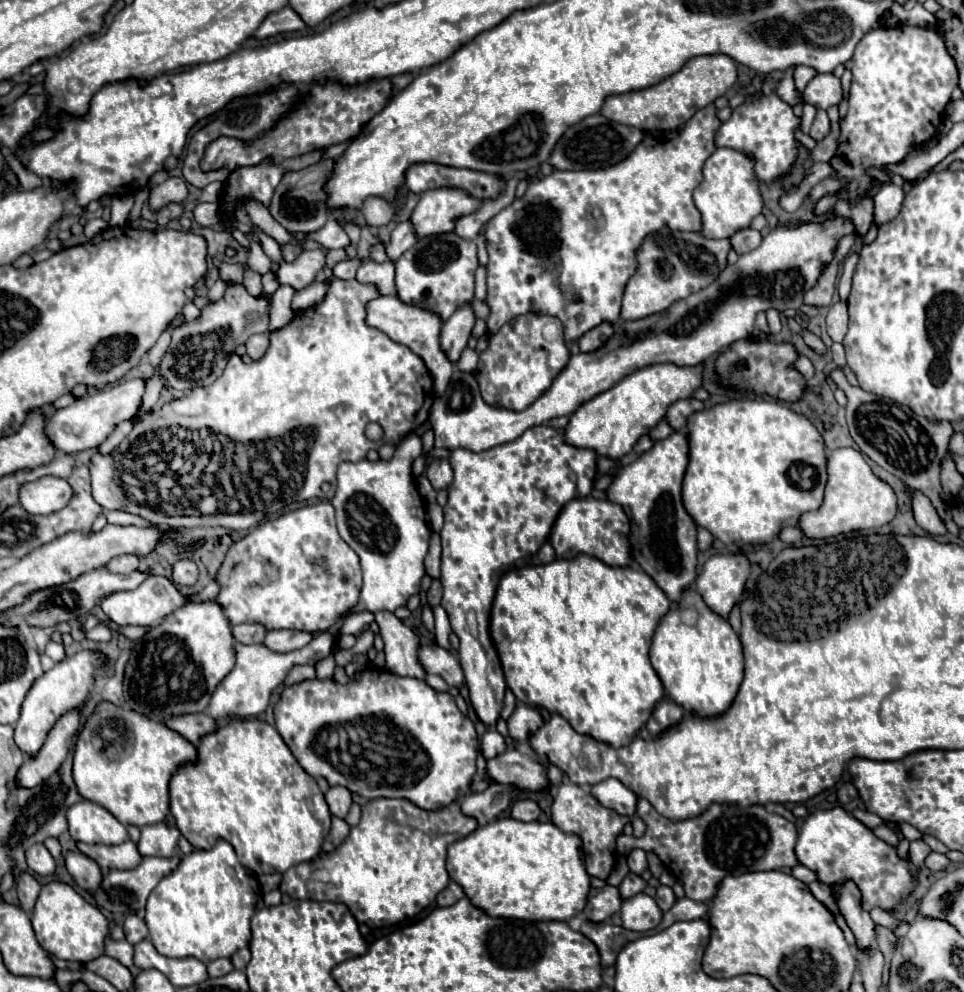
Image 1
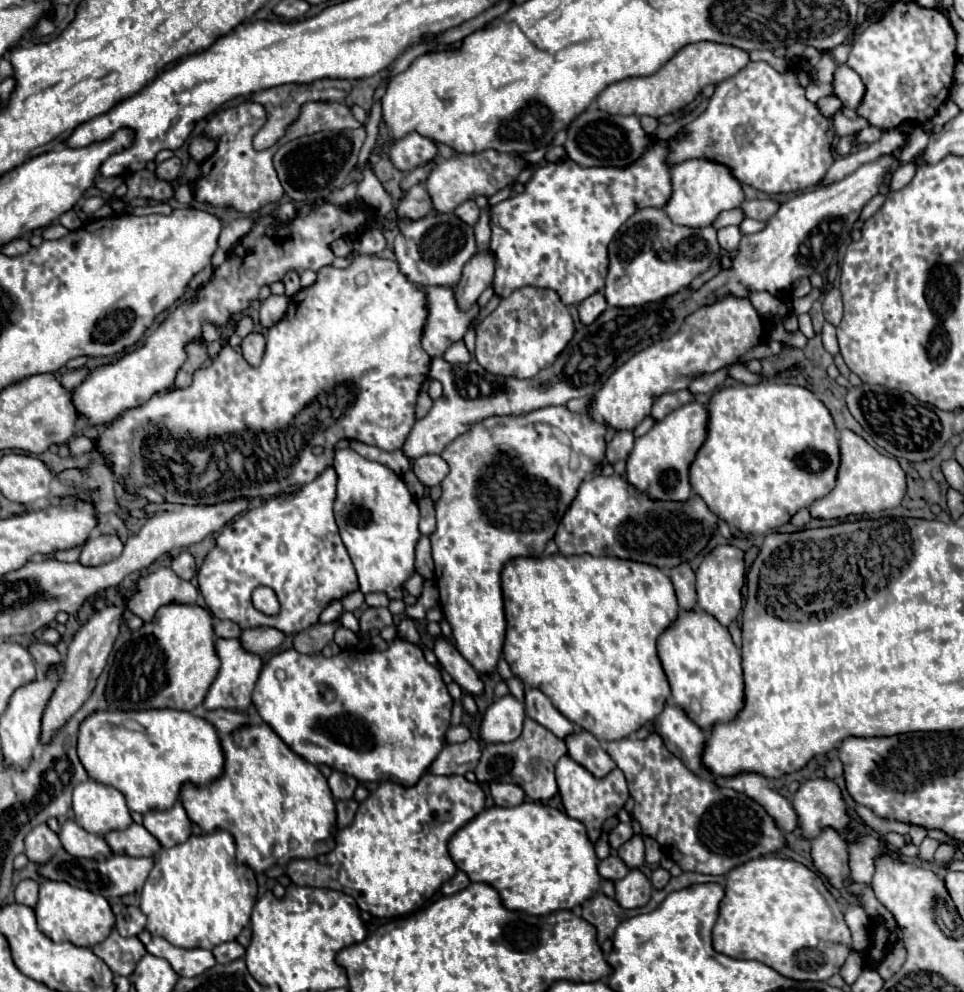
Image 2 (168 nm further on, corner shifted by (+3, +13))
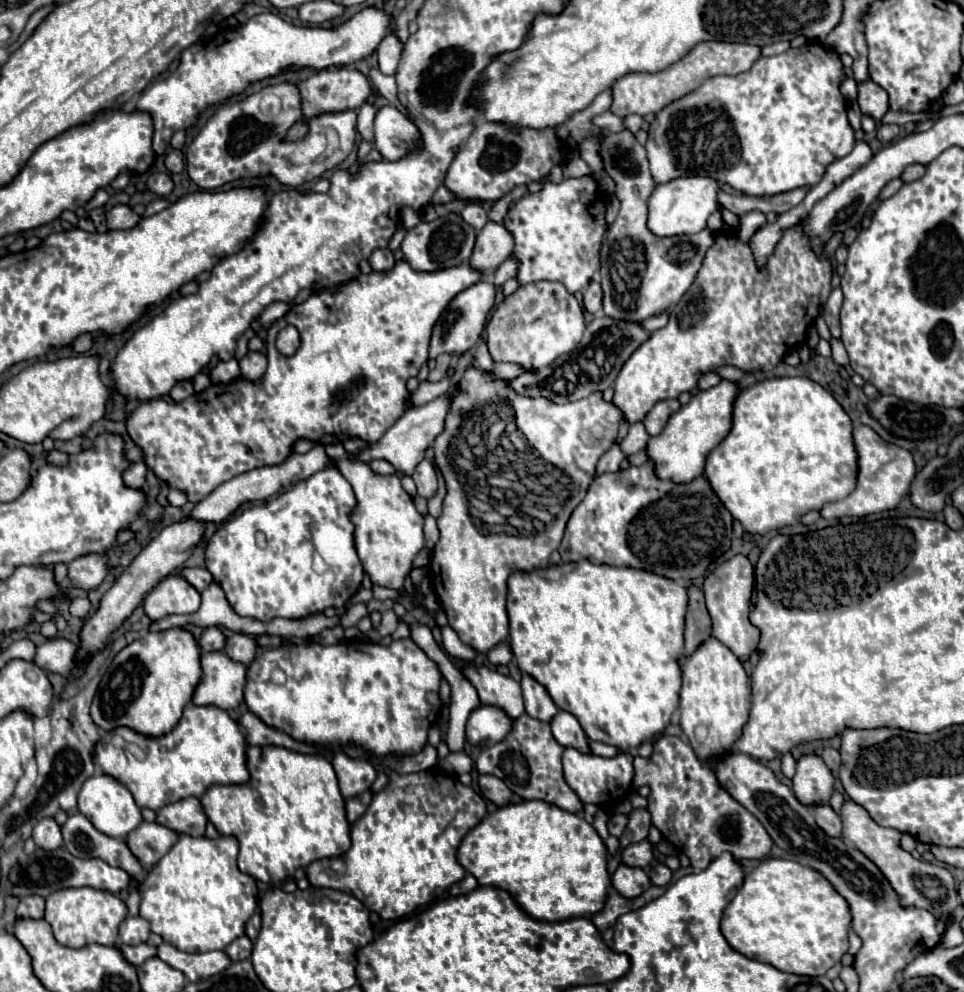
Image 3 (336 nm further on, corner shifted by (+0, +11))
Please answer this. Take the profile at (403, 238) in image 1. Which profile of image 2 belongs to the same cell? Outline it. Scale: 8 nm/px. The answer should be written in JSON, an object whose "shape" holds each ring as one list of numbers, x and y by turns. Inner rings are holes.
{"shape":[[416,183,414,187,410,187,410,191,400,199,400,207,396,209,400,219,410,219,410,221,418,221,422,217,426,217,432,209,430,197,424,189,422,183]]}

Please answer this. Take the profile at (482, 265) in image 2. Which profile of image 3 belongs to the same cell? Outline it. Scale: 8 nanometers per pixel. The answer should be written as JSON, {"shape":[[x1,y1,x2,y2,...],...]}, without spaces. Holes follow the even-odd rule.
{"shape":[[487,221,487,225,477,233,477,243,469,263,483,273,493,273,511,253,513,253,513,237,507,233,503,221]]}

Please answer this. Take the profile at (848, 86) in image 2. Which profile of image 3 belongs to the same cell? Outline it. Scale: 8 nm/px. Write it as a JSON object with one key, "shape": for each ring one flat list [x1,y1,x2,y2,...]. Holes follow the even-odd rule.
{"shape":[[871,79,865,83,859,83,859,107,863,115,873,117,875,121,881,121,881,117,889,111,889,95,883,87,875,85]]}

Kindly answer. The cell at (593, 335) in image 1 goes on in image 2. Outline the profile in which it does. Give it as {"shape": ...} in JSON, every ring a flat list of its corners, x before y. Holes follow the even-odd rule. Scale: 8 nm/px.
{"shape":[[594,293,594,295,590,295,588,299,584,299,584,301,578,305,580,321,582,321,584,325,594,323,594,321,604,313,606,307,608,307,608,303,606,303,606,299,604,299,602,293]]}

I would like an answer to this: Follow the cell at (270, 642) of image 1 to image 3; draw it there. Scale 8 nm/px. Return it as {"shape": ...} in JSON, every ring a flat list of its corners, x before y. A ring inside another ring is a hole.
{"shape":[[233,633,231,637,227,637,223,653,233,659,239,661,243,665,249,665,255,659,255,639,251,635,243,635,243,633]]}

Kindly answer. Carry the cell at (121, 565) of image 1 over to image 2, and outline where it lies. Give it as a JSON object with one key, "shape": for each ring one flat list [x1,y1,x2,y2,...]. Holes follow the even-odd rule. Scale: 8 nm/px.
{"shape":[[100,533,86,541,82,555,80,555,80,563,82,565,102,565,102,563,116,559,116,555,120,555,122,549,124,549,124,543,118,539,118,535]]}

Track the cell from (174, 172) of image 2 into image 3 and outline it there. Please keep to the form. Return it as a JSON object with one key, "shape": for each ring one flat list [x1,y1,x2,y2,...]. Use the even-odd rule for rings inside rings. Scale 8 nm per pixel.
{"shape":[[171,149,165,157,165,167,171,171,171,173,181,173,183,167,185,167,185,161,183,161,183,153,179,149]]}

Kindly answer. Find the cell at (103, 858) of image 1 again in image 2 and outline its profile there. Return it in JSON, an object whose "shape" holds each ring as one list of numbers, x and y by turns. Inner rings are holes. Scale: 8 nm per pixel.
{"shape":[[132,823,132,827,124,831,106,833,104,841,116,855,144,857,144,855,156,855,160,851,160,843,138,823]]}

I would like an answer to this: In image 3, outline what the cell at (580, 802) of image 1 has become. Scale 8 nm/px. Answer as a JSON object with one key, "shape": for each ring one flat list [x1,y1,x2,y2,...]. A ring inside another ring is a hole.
{"shape":[[567,747,563,753,563,771,567,785,581,797,583,803,607,805,623,795,623,787,631,787,633,781,633,755,631,753,617,753,615,757,599,757,591,753,579,753,579,749]]}

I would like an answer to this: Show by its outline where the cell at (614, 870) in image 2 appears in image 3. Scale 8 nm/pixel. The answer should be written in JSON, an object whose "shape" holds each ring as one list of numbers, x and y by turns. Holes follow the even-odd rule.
{"shape":[[647,839,639,841,635,845,627,845,623,849,623,857,621,857,621,861,631,867,645,867,651,863,651,859,653,859,653,845]]}

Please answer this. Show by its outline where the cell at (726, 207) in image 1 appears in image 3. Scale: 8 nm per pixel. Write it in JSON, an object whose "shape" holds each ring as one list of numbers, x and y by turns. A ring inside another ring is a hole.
{"shape":[[679,177,675,181,659,185,649,197,647,229,655,237,673,237,673,235,691,235,707,227,707,217,719,209,717,201,719,183,709,177]]}

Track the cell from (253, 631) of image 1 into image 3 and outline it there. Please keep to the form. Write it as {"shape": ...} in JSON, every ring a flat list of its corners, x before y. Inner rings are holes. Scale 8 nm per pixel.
{"shape":[[207,627,197,643,201,651,221,651,225,645,225,635,217,627]]}

